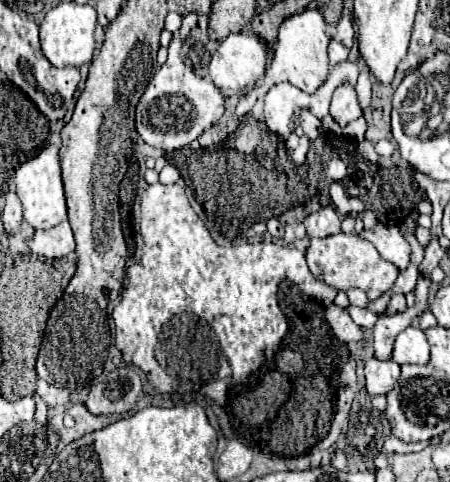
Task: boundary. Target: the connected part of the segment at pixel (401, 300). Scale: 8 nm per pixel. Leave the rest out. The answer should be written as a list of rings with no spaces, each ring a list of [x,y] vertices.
[[[395,294],[395,296],[391,298],[391,304],[389,304],[389,308],[386,308],[384,314],[394,315],[403,312],[405,308],[407,308],[407,306],[405,306],[405,294]]]

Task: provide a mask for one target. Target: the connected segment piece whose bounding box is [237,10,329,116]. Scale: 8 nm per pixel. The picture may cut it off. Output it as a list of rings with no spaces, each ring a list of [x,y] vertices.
[[[303,10],[299,14],[293,14],[289,18],[285,18],[279,26],[279,36],[277,36],[277,44],[273,50],[273,60],[265,70],[265,76],[253,86],[253,90],[245,96],[247,100],[243,100],[237,108],[237,114],[243,116],[251,110],[253,102],[263,96],[271,86],[279,84],[279,82],[289,82],[295,84],[299,90],[313,94],[325,80],[329,74],[329,60],[327,60],[327,44],[329,44],[329,36],[327,36],[327,22],[323,18],[323,14],[319,10]]]

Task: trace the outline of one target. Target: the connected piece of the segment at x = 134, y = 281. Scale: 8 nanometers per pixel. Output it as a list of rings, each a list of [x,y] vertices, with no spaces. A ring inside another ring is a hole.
[[[151,184],[147,186],[147,190],[143,192],[143,198],[141,198],[141,236],[145,240],[145,246],[143,246],[143,256],[139,260],[139,264],[131,266],[127,270],[127,280],[125,280],[125,288],[123,288],[123,294],[121,294],[121,302],[115,306],[113,310],[113,320],[115,320],[115,346],[121,350],[123,354],[123,360],[125,362],[131,362],[135,366],[139,366],[147,380],[151,382],[151,386],[159,392],[201,392],[205,394],[207,398],[211,398],[213,402],[217,402],[219,406],[223,406],[227,402],[227,390],[231,388],[231,384],[239,384],[239,382],[247,382],[249,374],[255,372],[269,356],[273,356],[273,352],[279,348],[283,336],[287,334],[287,318],[283,316],[283,312],[279,310],[279,304],[277,304],[277,286],[279,282],[283,280],[289,280],[293,284],[299,286],[299,290],[303,294],[307,294],[309,298],[317,298],[317,300],[323,300],[325,306],[333,304],[335,296],[337,296],[337,290],[331,288],[329,284],[325,284],[323,280],[319,280],[317,276],[311,274],[311,270],[307,268],[307,260],[305,260],[305,254],[299,252],[297,248],[293,246],[285,246],[285,244],[275,244],[275,242],[259,242],[259,244],[245,244],[245,246],[231,246],[231,248],[223,248],[223,246],[217,246],[209,234],[209,230],[205,228],[205,224],[199,220],[199,216],[193,212],[187,196],[185,196],[185,190],[179,186],[179,184]]]

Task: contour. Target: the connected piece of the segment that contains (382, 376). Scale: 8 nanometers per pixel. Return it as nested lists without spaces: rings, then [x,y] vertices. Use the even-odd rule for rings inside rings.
[[[371,358],[365,362],[365,378],[367,378],[367,392],[371,396],[387,394],[395,382],[399,380],[401,368],[395,364],[395,360],[377,360]]]

